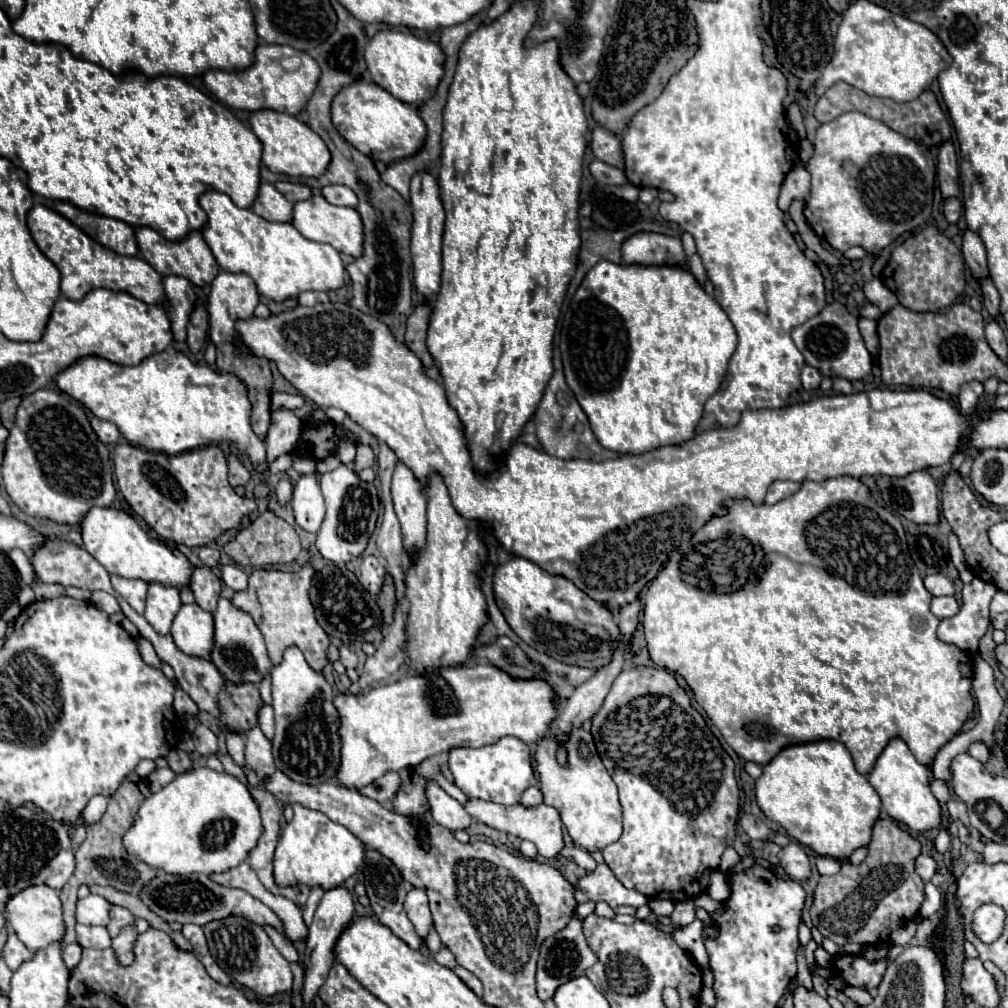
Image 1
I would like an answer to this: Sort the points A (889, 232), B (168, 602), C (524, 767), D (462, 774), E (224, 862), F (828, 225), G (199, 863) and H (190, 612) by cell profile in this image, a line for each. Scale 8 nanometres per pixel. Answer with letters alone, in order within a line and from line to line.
A F
B
C D
E G
H

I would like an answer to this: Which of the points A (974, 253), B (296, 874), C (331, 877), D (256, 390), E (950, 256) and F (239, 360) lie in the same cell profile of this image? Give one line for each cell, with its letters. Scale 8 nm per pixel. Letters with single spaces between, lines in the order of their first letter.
A
B C
D F
E

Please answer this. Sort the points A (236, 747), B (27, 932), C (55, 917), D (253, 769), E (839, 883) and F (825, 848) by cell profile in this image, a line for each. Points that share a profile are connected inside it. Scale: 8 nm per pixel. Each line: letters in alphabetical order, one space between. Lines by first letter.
A
B C
D
E
F

